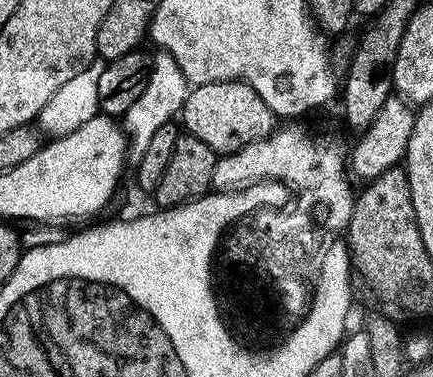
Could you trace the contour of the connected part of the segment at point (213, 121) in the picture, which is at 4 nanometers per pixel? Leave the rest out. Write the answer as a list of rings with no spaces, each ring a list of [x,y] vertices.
[[[233,81],[196,84],[182,105],[179,123],[188,134],[211,145],[218,157],[233,154],[253,141],[266,138],[279,127],[278,116],[274,115],[267,101],[263,101],[251,85]]]

